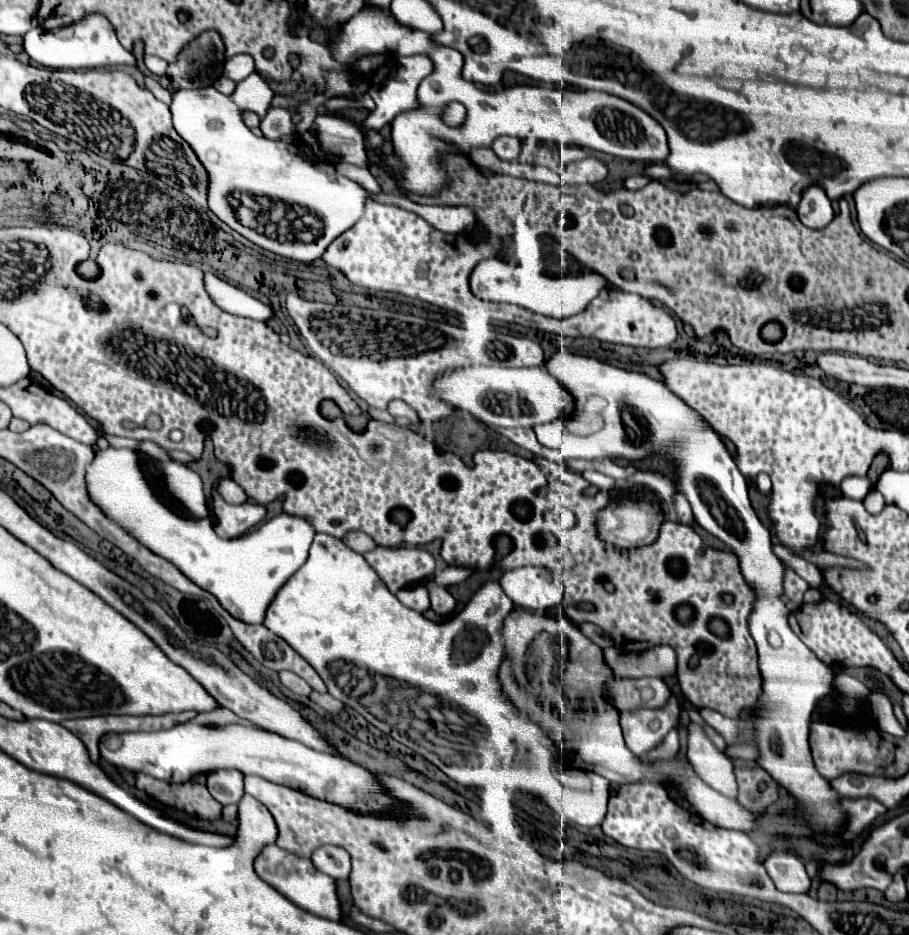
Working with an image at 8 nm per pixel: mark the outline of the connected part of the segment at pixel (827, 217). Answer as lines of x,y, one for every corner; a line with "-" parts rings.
817,185
805,189
803,199
797,208
800,221
809,229
823,229
831,223
833,219
833,209
831,201
825,195
825,191

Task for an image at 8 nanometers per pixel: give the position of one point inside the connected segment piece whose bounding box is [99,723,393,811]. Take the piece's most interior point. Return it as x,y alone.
175,755

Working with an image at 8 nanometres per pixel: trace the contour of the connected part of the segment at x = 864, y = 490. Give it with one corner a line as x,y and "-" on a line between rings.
845,477
845,481
841,481
841,491
845,497
865,499
871,491
871,481
867,477

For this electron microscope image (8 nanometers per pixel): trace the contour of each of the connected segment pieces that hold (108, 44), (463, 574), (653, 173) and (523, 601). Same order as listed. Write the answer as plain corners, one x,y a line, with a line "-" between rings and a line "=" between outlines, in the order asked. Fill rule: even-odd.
89,13
73,25
51,31
35,27
25,35
25,51
35,63
51,69
93,69
109,65
135,65
135,57
127,49
123,49
123,45
117,41
113,25
101,13
=
447,566
436,574
434,580
443,587
451,587
451,585
463,582
471,573
472,570
470,568
=
661,163
661,165
649,165
645,169
645,173
651,177
651,179
659,179
659,181
671,181
671,169
=
519,567
505,571
499,583
515,605
531,611
557,607
563,601
563,583
543,567

